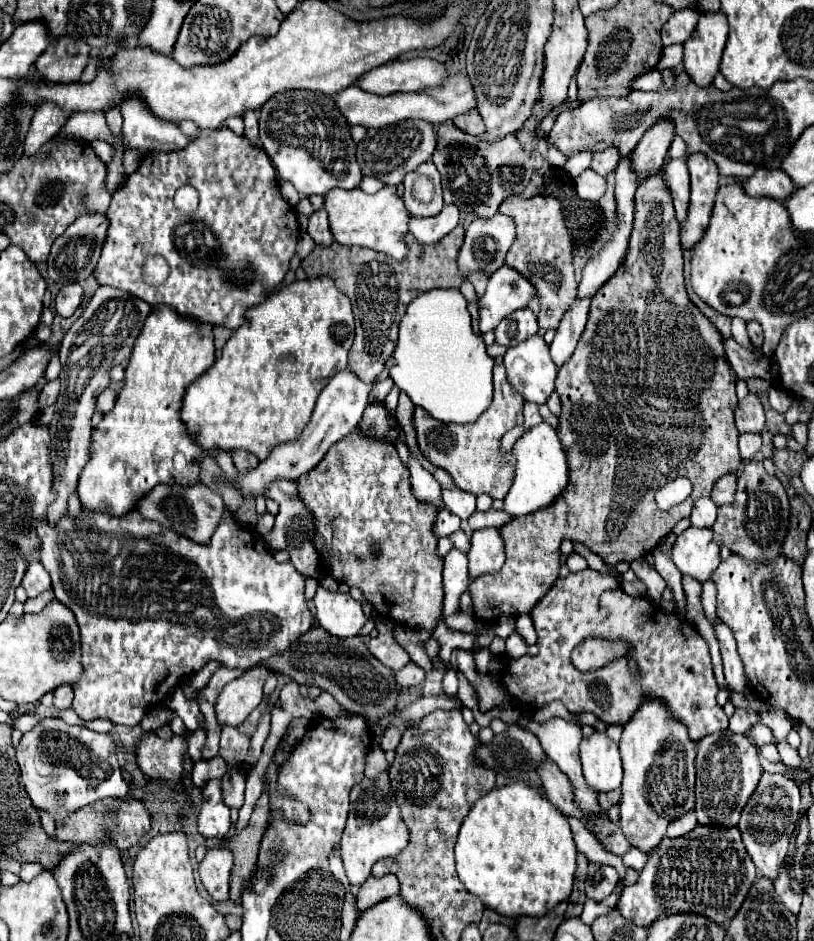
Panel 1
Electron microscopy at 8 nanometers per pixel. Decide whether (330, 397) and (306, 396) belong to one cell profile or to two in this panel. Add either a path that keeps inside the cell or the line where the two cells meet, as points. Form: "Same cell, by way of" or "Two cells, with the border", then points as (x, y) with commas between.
Two cells, with the border (300, 435), (311, 419), (318, 397), (323, 388), (328, 384), (328, 381), (337, 372), (348, 369)

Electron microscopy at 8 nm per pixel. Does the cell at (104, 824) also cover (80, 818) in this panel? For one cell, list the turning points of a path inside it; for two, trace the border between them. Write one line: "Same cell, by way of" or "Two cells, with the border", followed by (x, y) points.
Same cell, by way of (92, 821)

